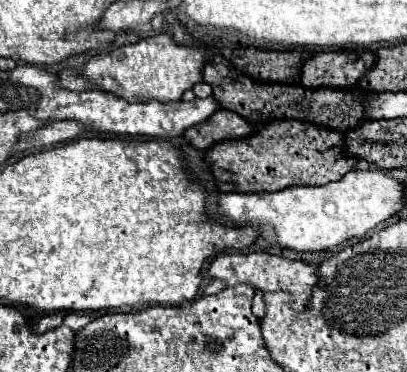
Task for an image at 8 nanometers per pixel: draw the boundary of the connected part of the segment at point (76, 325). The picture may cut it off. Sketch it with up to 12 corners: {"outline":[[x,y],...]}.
{"outline":[[68,314],[64,324],[72,330],[86,326],[92,316]]}

